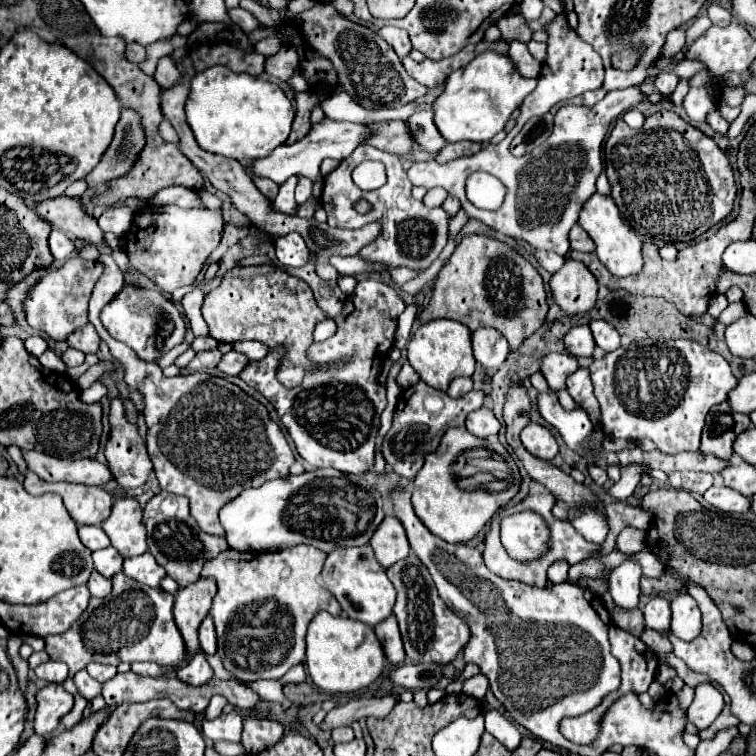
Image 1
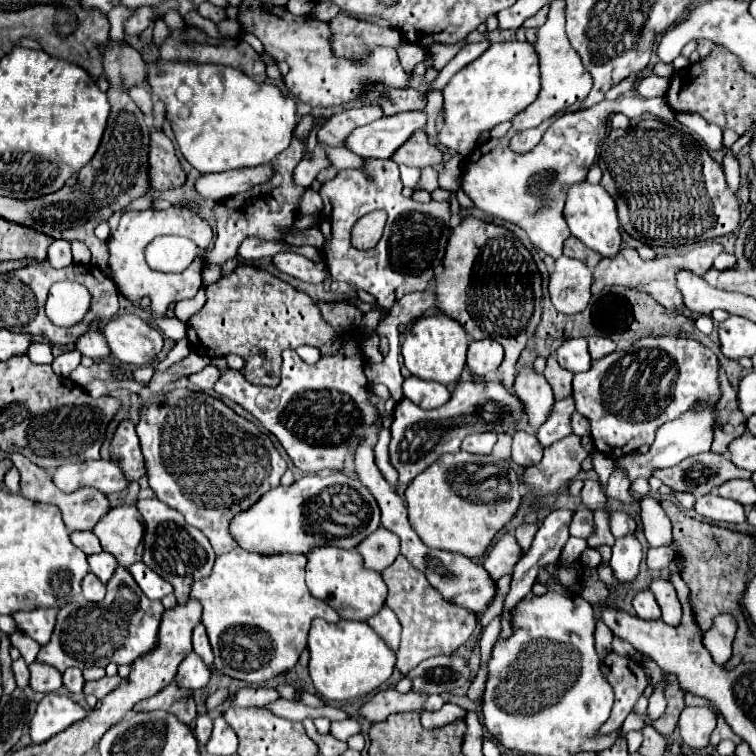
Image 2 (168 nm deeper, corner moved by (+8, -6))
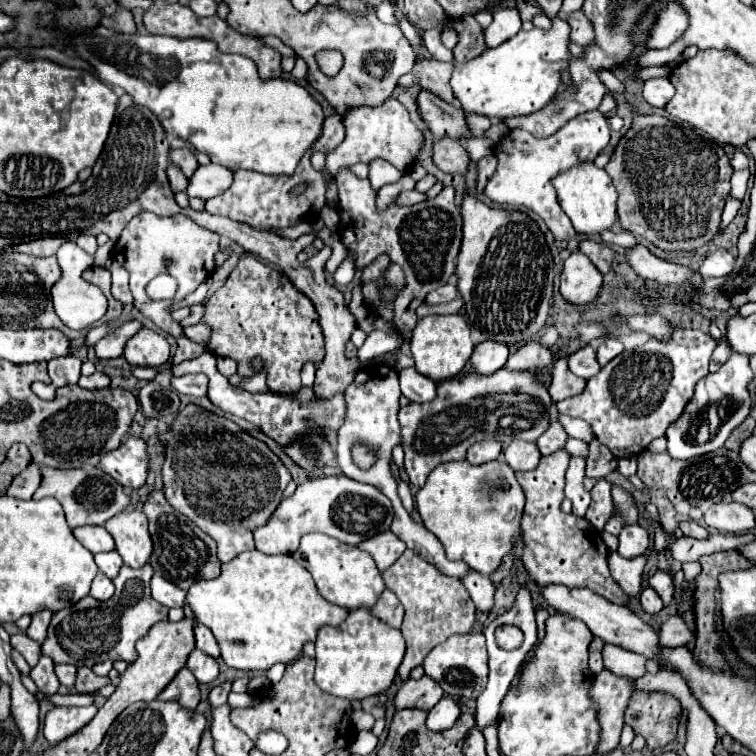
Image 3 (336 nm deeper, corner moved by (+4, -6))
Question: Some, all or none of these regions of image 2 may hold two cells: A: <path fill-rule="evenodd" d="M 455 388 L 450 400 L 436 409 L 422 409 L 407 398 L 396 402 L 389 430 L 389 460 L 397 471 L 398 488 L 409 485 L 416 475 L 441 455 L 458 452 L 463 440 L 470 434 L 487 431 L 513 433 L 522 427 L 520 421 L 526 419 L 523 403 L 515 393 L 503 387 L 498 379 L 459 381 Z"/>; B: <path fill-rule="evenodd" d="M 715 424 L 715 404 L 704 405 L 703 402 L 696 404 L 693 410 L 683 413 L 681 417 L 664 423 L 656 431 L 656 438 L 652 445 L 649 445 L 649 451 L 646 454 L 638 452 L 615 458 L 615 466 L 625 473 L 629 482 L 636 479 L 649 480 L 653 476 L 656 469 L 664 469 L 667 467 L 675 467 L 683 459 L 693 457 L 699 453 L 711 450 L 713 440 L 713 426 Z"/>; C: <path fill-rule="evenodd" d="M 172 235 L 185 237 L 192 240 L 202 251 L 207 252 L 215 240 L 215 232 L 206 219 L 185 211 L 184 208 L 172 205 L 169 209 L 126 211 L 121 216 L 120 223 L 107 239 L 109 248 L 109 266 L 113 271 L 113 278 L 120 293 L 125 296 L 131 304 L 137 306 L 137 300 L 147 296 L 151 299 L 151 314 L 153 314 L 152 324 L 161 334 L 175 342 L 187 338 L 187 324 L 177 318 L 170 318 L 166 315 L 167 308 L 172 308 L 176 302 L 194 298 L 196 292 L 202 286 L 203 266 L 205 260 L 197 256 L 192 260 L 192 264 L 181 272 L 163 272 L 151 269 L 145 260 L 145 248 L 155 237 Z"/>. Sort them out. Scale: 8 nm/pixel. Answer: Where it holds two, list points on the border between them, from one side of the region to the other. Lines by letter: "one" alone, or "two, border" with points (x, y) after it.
A: one
B: one
C: one

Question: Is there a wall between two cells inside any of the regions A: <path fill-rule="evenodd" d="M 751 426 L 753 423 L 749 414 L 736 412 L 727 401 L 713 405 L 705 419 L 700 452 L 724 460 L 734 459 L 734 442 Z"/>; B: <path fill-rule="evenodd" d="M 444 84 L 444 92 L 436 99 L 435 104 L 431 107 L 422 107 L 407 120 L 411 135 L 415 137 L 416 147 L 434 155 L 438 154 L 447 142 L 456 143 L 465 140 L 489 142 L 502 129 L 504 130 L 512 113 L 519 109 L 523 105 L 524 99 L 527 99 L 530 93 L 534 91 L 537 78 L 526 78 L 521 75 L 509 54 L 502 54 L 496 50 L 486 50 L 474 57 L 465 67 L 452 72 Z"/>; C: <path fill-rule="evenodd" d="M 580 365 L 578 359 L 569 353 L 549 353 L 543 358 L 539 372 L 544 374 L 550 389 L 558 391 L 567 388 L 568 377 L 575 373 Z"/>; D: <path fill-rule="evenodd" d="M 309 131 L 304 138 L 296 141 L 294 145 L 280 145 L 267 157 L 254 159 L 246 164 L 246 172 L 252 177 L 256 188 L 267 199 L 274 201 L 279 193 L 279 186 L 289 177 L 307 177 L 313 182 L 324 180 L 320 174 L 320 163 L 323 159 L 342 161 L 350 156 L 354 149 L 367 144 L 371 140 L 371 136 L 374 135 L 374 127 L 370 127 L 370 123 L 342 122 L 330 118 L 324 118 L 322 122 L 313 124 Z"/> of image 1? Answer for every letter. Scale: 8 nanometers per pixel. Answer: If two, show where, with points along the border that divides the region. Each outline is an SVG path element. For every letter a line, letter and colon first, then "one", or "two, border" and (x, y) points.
A: one
B: two, border (432, 107), (434, 124), (441, 136), (447, 141)
C: one
D: two, border (252, 177), (254, 175), (264, 177), (273, 180), (279, 185)

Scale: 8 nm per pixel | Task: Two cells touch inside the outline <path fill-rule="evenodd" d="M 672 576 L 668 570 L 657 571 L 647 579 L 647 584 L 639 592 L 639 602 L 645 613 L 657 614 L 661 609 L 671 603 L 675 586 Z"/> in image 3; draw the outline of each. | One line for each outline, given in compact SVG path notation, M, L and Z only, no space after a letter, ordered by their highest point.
M658 568L658 570L647 579L646 585L650 585L650 587L660 595L665 606L671 603L674 597L675 586L672 576L668 570L663 571Z
M650 585L643 586L639 595L639 602L645 613L657 614L665 607L660 595L658 595Z

